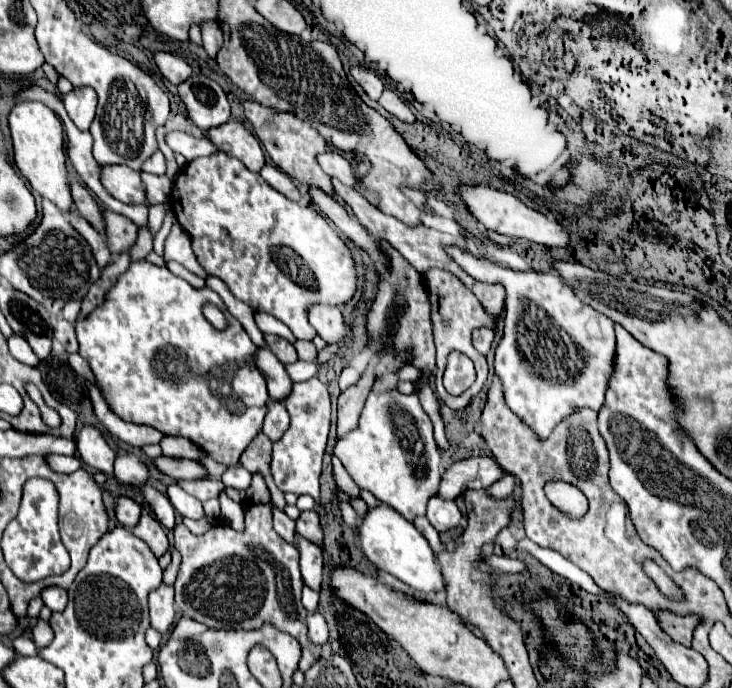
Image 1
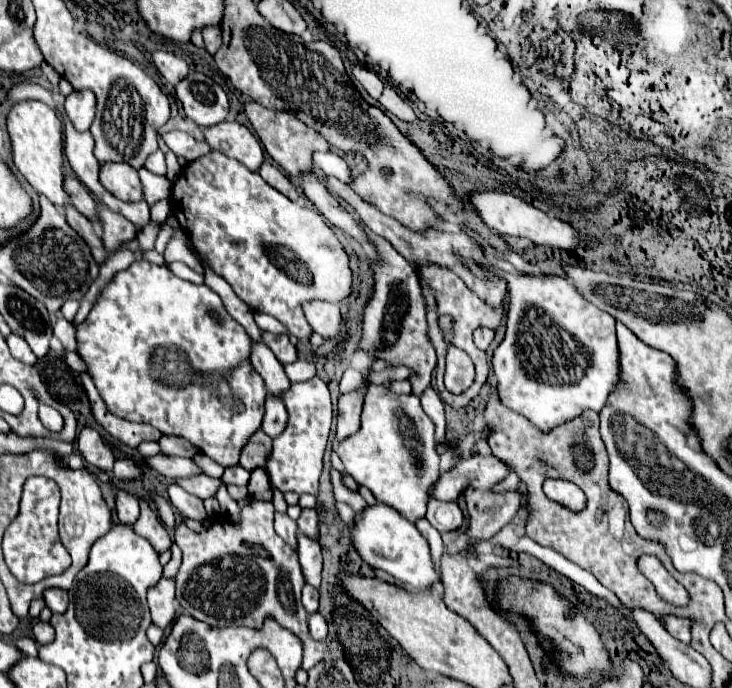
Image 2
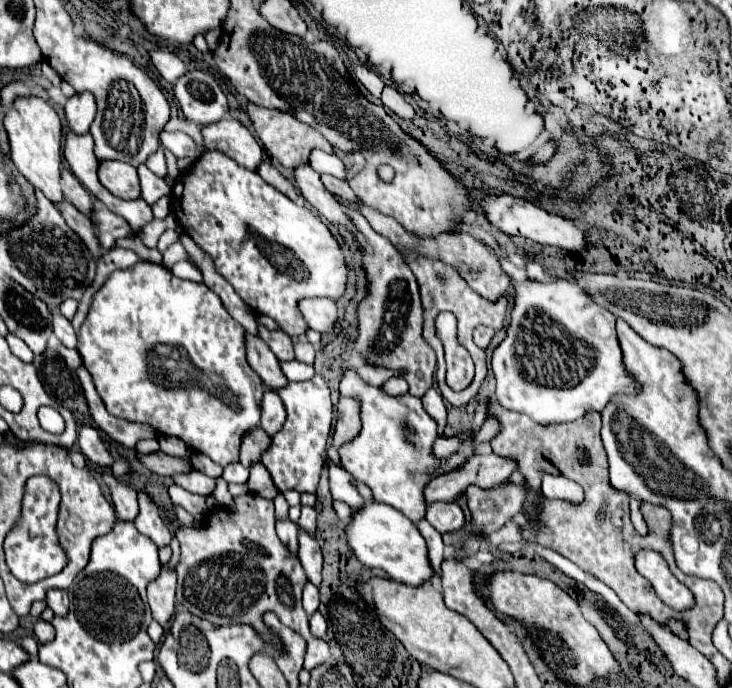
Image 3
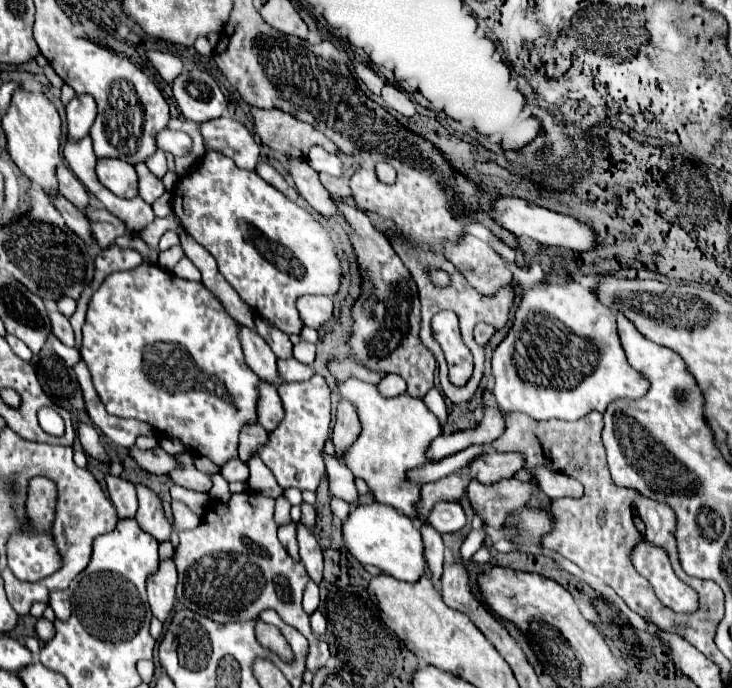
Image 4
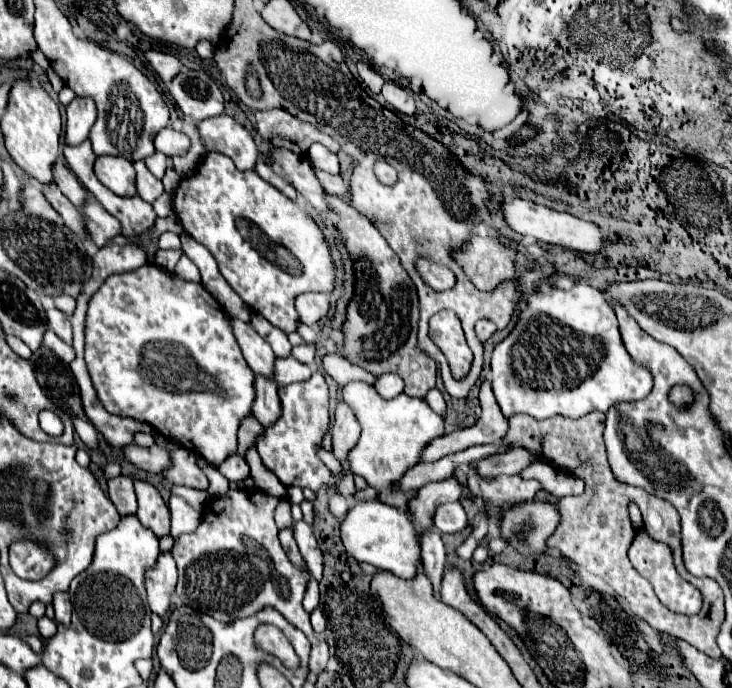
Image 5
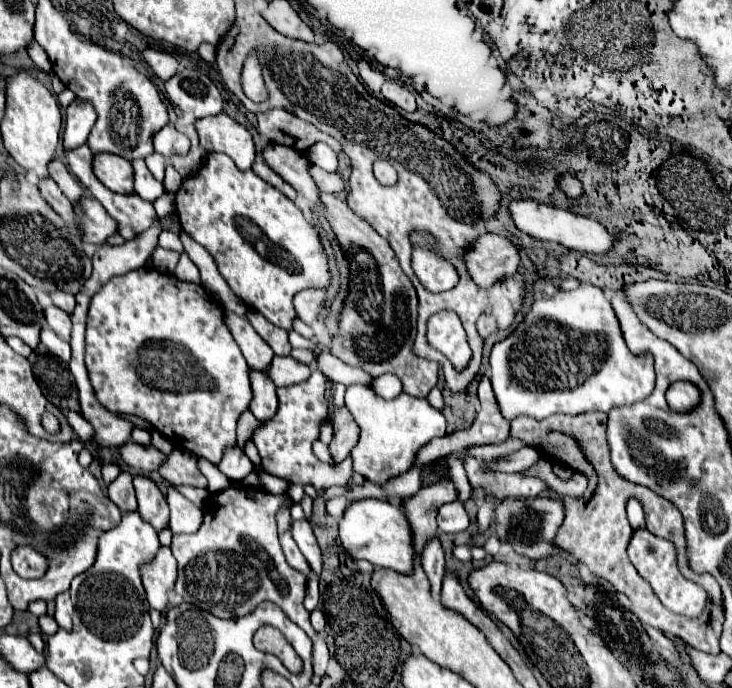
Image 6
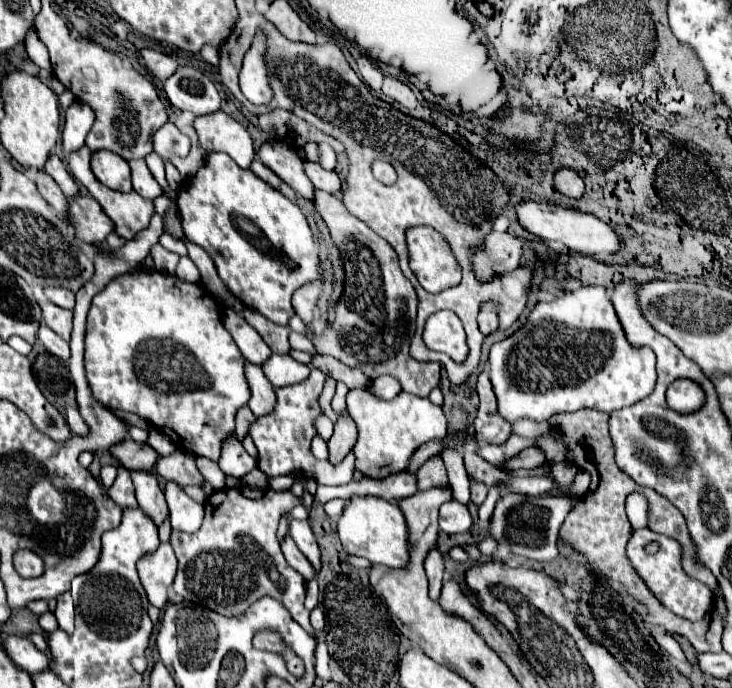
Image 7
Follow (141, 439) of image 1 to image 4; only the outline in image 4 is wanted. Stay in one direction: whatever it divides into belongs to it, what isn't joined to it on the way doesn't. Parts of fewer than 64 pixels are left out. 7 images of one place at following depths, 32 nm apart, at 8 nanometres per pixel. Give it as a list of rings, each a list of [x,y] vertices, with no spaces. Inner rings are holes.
[[[82,360],[74,366],[74,372],[76,372],[78,382],[82,386],[86,411],[92,422],[96,424],[96,428],[100,428],[114,442],[122,442],[122,446],[126,446],[126,448],[134,446],[138,436],[154,436],[154,428],[150,424],[144,424],[144,422],[138,422],[138,420],[118,418],[118,416],[112,416],[104,410],[104,404],[100,402],[100,398],[94,390],[90,372],[88,372],[88,368]]]

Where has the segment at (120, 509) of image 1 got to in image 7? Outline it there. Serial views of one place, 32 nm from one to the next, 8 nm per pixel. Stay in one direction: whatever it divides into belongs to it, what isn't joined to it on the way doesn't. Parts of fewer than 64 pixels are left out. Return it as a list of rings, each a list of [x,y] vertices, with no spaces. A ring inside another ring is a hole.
[[[118,468],[118,476],[114,480],[114,484],[108,488],[108,496],[120,506],[120,508],[136,508],[136,498],[134,498],[134,486],[132,486],[132,478],[130,472],[126,468]]]

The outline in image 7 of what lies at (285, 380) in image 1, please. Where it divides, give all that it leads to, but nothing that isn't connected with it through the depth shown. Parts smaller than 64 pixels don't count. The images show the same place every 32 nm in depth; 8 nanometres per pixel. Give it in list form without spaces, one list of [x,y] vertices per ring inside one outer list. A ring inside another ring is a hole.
[[[224,310],[222,322],[228,328],[228,332],[232,334],[234,342],[238,344],[240,352],[244,354],[244,358],[248,362],[262,366],[272,356],[272,350],[266,346],[266,342],[260,338],[260,334],[234,310]]]

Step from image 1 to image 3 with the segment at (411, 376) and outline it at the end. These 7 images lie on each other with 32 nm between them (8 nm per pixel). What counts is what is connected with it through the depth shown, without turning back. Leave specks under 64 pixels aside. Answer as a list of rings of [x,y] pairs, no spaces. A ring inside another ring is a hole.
[[[362,366],[356,370],[360,374],[360,378],[368,384],[384,384],[388,378],[402,377],[403,371],[394,372],[394,370],[384,370],[384,368],[374,368],[374,366]]]

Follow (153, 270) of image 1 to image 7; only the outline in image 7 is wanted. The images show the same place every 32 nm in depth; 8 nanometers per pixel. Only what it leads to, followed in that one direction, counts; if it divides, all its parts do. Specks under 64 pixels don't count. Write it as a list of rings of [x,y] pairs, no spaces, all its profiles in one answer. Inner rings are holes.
[[[134,270],[116,276],[92,300],[86,326],[86,376],[94,398],[110,408],[138,414],[168,434],[178,448],[214,462],[222,444],[234,434],[236,412],[248,404],[250,390],[244,376],[244,356],[220,320],[220,304],[200,286],[164,272]]]

